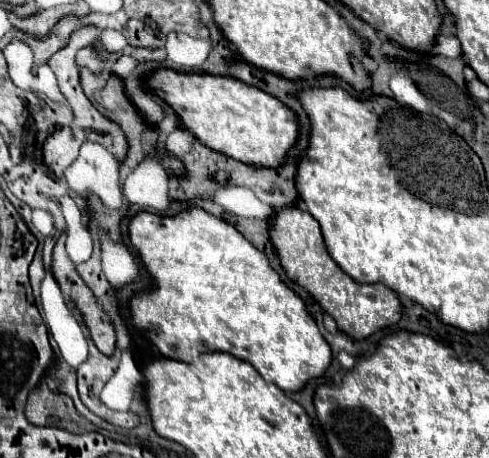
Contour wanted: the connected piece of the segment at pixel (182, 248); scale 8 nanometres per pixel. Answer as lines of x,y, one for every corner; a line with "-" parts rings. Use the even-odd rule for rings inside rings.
187,209
175,217
139,211
129,223
129,237
153,279
153,287
131,301
133,323
163,353
163,357
193,361
201,353
223,351
251,363
259,375
287,393
297,393
307,381
321,377
333,361
305,301
271,269
267,255
255,249
233,225
203,209

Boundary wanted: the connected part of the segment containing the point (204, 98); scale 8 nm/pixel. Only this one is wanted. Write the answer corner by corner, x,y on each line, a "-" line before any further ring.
159,69
147,79
147,87
173,107
181,125
201,143
249,165
281,167
301,133
299,119
287,105
239,79

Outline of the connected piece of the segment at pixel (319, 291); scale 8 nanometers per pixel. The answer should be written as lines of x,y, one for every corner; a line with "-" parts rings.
293,205
279,209
275,215
275,225
271,227
271,239
287,277
299,287
307,289
313,299
337,321
345,335
353,339
367,339
375,331
391,327
401,319
403,307
395,291
379,283
361,285
331,259
321,235
321,227
305,207

